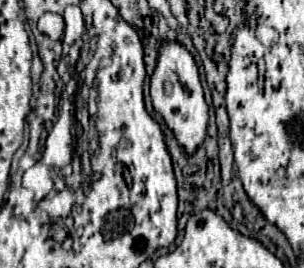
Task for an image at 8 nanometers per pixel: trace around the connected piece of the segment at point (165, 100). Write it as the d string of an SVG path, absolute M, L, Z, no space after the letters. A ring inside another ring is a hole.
M164 43L158 55L156 71L150 83L150 95L154 103L154 111L164 119L164 123L172 129L180 149L186 155L196 153L196 149L206 139L208 127L208 105L204 101L204 91L198 77L198 67L192 55L180 43Z

